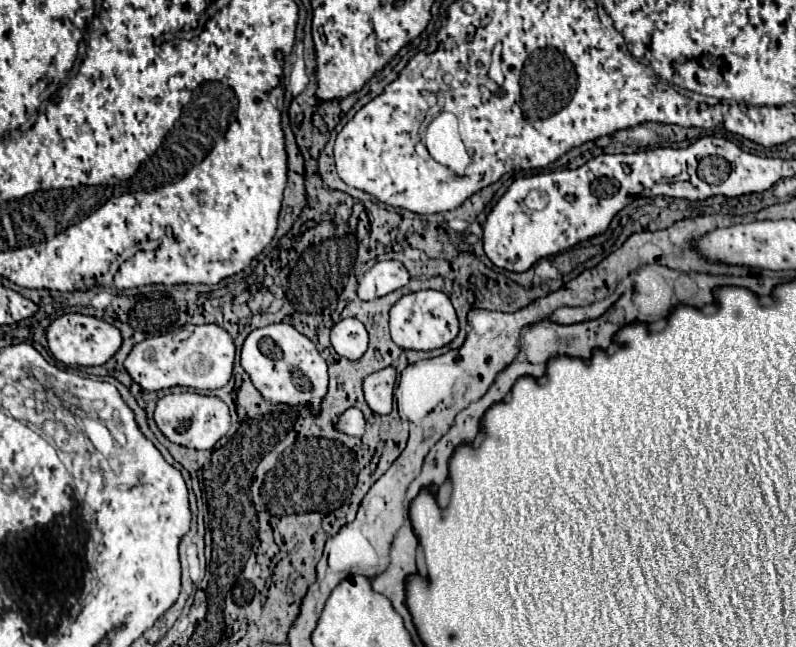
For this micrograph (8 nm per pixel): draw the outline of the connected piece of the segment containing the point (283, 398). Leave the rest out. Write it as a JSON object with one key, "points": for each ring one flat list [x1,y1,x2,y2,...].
{"points":[[269,324,253,330,241,346,241,366,249,374,253,386,269,400,283,404,311,402,311,410,319,410,323,394,327,394,327,364,315,352,315,344,295,330,291,324]]}

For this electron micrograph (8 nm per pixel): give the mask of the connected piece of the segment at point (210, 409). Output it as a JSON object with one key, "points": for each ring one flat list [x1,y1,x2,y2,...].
{"points":[[184,390,159,398,155,408,155,422,171,442,195,450,211,450,217,440,230,429,231,416,227,404,221,398,201,396,195,391]]}

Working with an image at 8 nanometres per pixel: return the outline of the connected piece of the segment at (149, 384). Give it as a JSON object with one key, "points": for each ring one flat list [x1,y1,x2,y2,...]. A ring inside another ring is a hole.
{"points":[[185,326,177,334,165,334,147,338,131,350,125,368,131,378,145,390,163,390,171,386,195,386,195,388,221,388,233,374,235,346,229,332,209,326]]}

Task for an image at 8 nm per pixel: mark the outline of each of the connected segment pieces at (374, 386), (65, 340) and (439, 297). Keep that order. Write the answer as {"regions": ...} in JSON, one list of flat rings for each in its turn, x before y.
{"regions":[[[377,370,365,378,363,384,365,398,375,414,391,412,393,386,395,386,395,370]],[[65,314,51,322,47,328,47,342,53,356,65,366,101,366,121,346,121,334,115,326,83,314]],[[421,290,405,294,391,306,389,328,391,328,391,338,399,348,435,350,449,344,457,336,459,322,449,296,445,296,439,290]]]}

